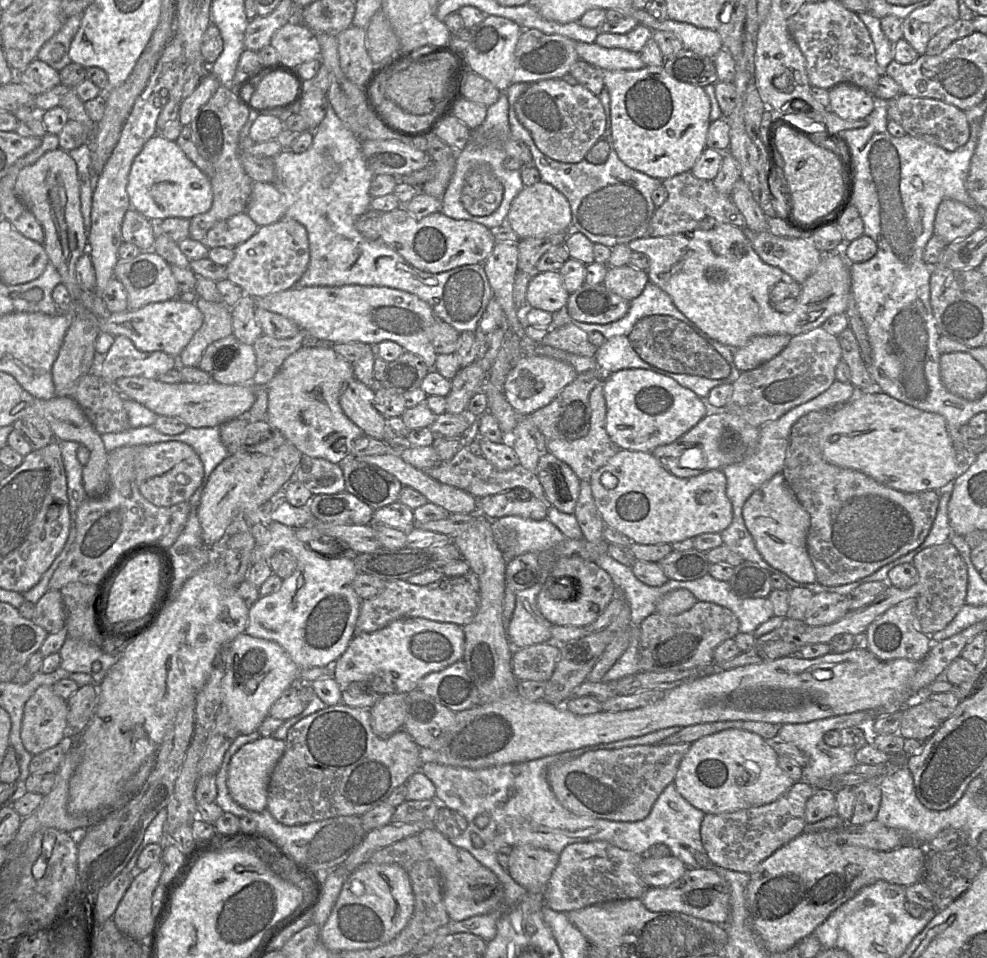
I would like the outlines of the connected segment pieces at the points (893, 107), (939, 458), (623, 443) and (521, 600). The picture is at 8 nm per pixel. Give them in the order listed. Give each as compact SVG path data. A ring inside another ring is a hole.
M900 94L887 100L887 116L889 120L898 123L906 134L947 151L957 150L965 145L970 138L970 126L965 112L941 100Z
M882 392L862 394L835 408L832 417L820 432L820 448L823 457L827 462L842 468L863 472L880 484L903 492L937 491L939 488L945 486L948 482L959 476L960 459L958 458L953 441L948 433L945 418L938 413L926 412L910 406Z
M623 369L605 374L603 394L606 401L606 430L611 440L623 450L652 452L661 445L667 445L698 424L710 408L706 400L693 391L681 386L675 380L644 369Z
M543 583L517 591L515 608L506 632L514 649L551 641L552 624L541 614L537 606L537 596Z

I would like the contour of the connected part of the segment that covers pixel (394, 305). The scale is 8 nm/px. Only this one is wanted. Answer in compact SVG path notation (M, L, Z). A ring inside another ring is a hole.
M362 285L292 287L262 298L257 298L256 307L291 319L300 329L307 330L313 336L332 342L333 344L361 342L376 346L382 341L394 341L403 347L405 351L422 357L431 370L434 369L437 354L428 338L428 330L437 318L429 304L409 292L389 287Z

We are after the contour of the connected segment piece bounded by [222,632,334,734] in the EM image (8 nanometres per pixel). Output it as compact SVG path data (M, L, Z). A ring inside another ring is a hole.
M241 633L230 644L226 673L222 679L223 705L239 734L250 734L258 729L273 703L287 688L297 682L332 677L333 664L300 669L278 643Z

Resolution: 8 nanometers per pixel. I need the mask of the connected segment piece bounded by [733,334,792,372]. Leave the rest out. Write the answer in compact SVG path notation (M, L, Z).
M787 334L755 336L749 342L734 349L734 363L741 372L753 370L777 356L790 342L792 336Z

